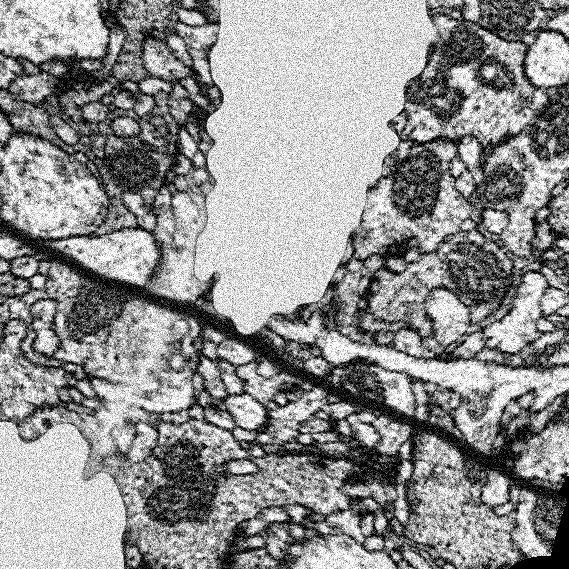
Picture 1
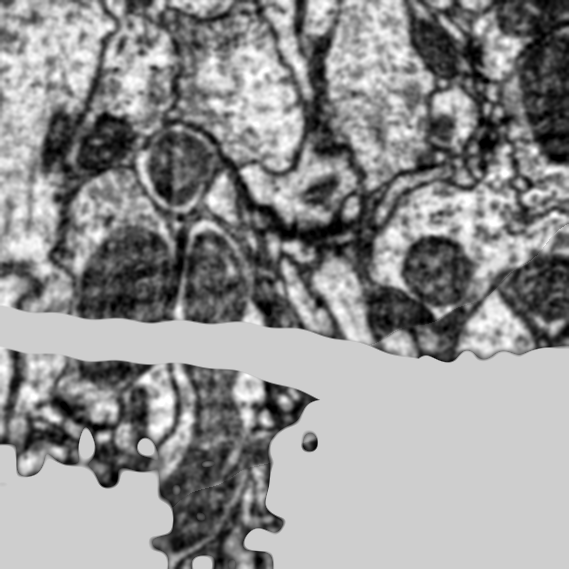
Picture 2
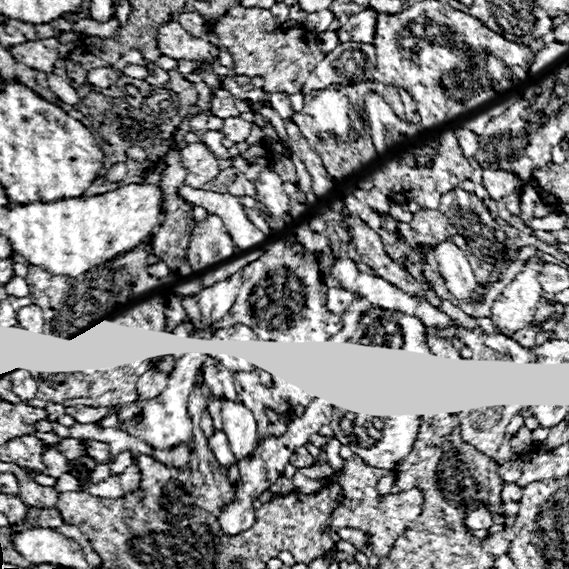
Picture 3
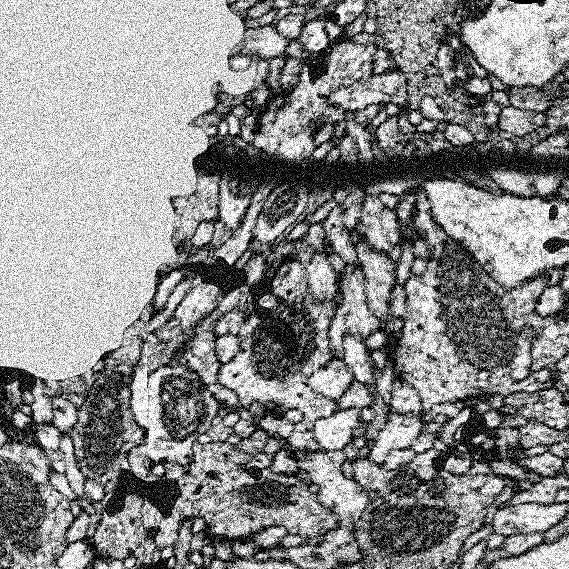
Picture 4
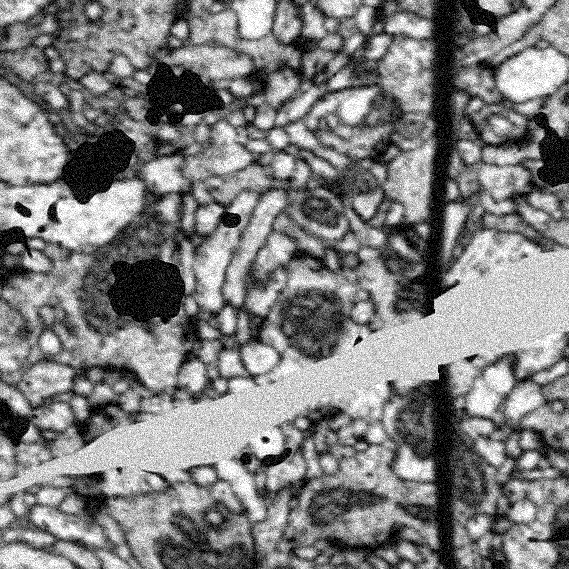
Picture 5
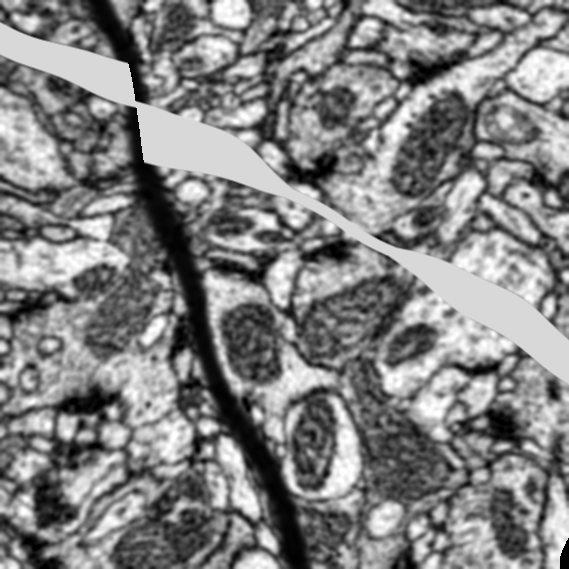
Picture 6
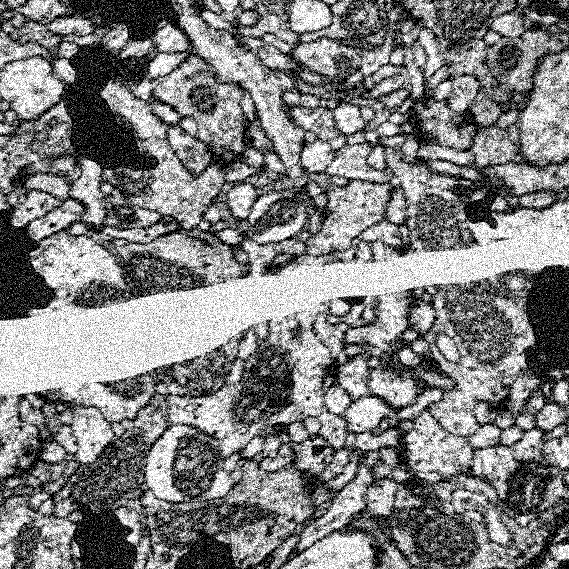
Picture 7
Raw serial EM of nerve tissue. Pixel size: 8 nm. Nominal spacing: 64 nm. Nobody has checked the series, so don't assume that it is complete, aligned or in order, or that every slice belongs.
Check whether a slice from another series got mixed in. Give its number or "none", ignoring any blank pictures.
2

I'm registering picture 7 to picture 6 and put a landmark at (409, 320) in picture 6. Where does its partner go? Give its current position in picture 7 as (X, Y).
(114, 284)

